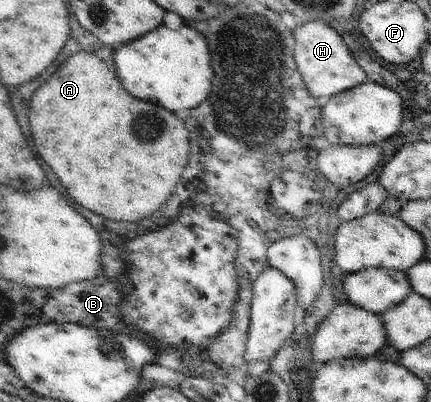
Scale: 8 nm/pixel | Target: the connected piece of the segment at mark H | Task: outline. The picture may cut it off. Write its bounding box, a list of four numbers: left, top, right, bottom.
[293,20,368,100]

